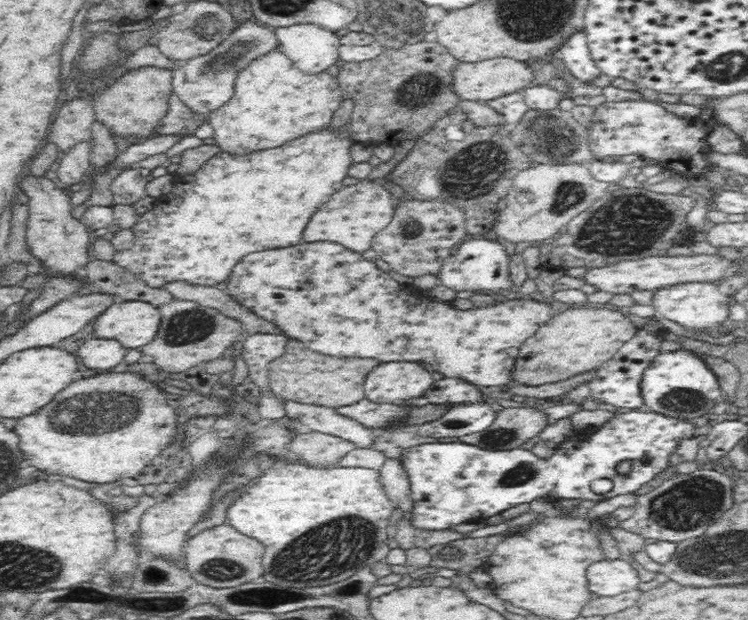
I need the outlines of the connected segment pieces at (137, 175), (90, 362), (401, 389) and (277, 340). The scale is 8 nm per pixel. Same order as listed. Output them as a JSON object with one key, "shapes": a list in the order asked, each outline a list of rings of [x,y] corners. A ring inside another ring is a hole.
{"shapes":[[[[139,166],[125,169],[109,185],[113,202],[116,205],[134,205],[140,198],[147,195],[147,182]]],[[[93,338],[82,342],[78,360],[82,360],[88,368],[114,368],[122,362],[122,358],[129,352],[120,341],[114,339]]],[[[415,362],[379,363],[366,377],[364,392],[367,400],[394,403],[416,399],[432,386],[432,371]]],[[[251,334],[242,344],[242,358],[248,366],[248,379],[262,388],[268,385],[268,365],[284,354],[288,337],[283,334]]]]}

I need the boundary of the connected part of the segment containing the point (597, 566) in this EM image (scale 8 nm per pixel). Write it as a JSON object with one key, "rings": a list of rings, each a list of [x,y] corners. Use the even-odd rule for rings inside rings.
{"rings":[[[622,559],[595,562],[587,568],[588,591],[594,596],[618,596],[639,586],[638,572]]]}

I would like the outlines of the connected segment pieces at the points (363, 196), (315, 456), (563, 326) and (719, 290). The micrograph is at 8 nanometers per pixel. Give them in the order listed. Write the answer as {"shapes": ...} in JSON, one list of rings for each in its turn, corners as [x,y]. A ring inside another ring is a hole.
{"shapes":[[[[367,178],[362,179],[356,185],[343,186],[332,198],[328,199],[322,208],[310,218],[302,240],[306,242],[336,242],[353,250],[363,253],[371,248],[372,238],[393,219],[394,198],[390,191],[382,185],[370,181]]],[[[316,431],[297,433],[288,444],[299,460],[312,465],[335,466],[338,460],[357,446],[349,440]]],[[[582,305],[581,308],[555,312],[552,316],[554,318],[551,317],[521,344],[514,380],[528,386],[540,386],[590,372],[612,359],[618,349],[632,339],[638,330],[630,322],[630,315],[618,309],[600,306]]],[[[682,284],[665,287],[654,292],[652,305],[656,314],[661,314],[668,320],[673,320],[685,329],[704,331],[716,329],[728,320],[728,308],[731,298],[726,296],[723,287],[715,284]]]]}

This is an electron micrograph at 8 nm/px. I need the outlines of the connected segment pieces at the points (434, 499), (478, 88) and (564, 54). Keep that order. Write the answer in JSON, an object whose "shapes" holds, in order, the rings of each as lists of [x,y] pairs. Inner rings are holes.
{"shapes":[[[[626,412],[614,416],[603,427],[589,430],[586,433],[575,433],[559,444],[555,452],[547,459],[534,455],[528,449],[514,450],[484,450],[470,444],[460,442],[434,442],[434,444],[419,444],[402,451],[401,461],[408,474],[411,497],[414,501],[412,512],[407,513],[410,525],[422,531],[448,530],[452,526],[464,522],[484,521],[490,516],[500,514],[517,504],[530,503],[537,498],[574,499],[601,501],[619,494],[630,494],[653,480],[669,465],[669,456],[672,455],[678,442],[682,438],[691,439],[694,436],[694,425],[684,420],[670,420],[670,416],[660,416],[652,412]],[[622,460],[630,460],[632,470],[629,474],[618,473],[616,466]],[[608,478],[614,487],[604,495],[592,491],[590,484],[594,480]]],[[[511,58],[462,63],[458,70],[454,70],[454,92],[458,92],[459,98],[464,101],[494,100],[530,88],[536,71],[537,69],[528,68],[526,61]]],[[[583,30],[576,31],[568,36],[556,53],[564,61],[566,69],[579,80],[593,80],[600,74],[590,56],[587,38]]]]}

